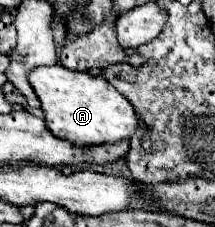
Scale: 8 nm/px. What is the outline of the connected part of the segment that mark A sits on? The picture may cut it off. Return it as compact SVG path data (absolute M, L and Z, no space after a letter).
M55 65L31 71L29 83L33 85L37 97L41 99L47 127L55 137L69 141L73 147L93 147L93 145L129 141L133 133L141 131L143 133L141 145L145 151L151 151L147 125L143 123L143 119L139 119L135 107L101 75L93 77L89 73L79 73Z

